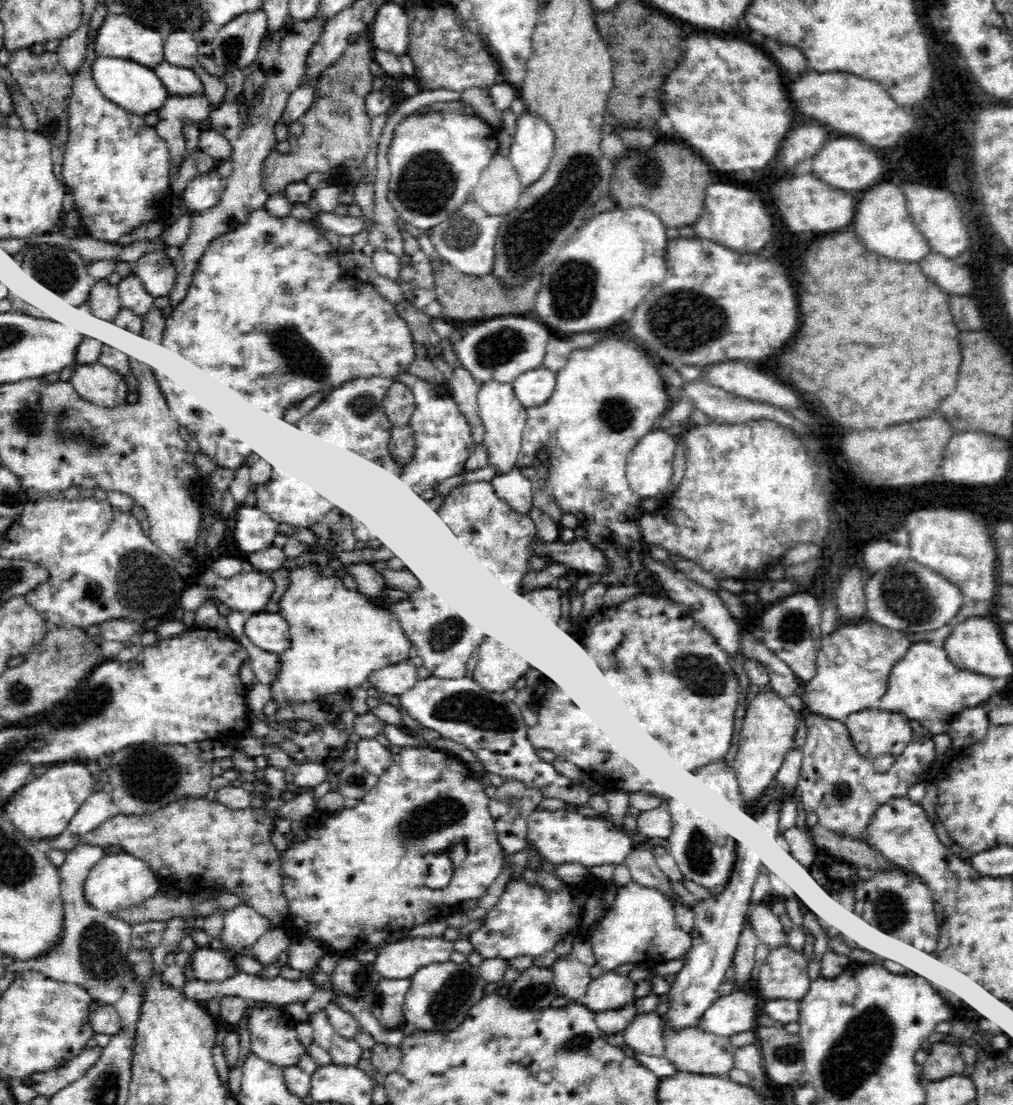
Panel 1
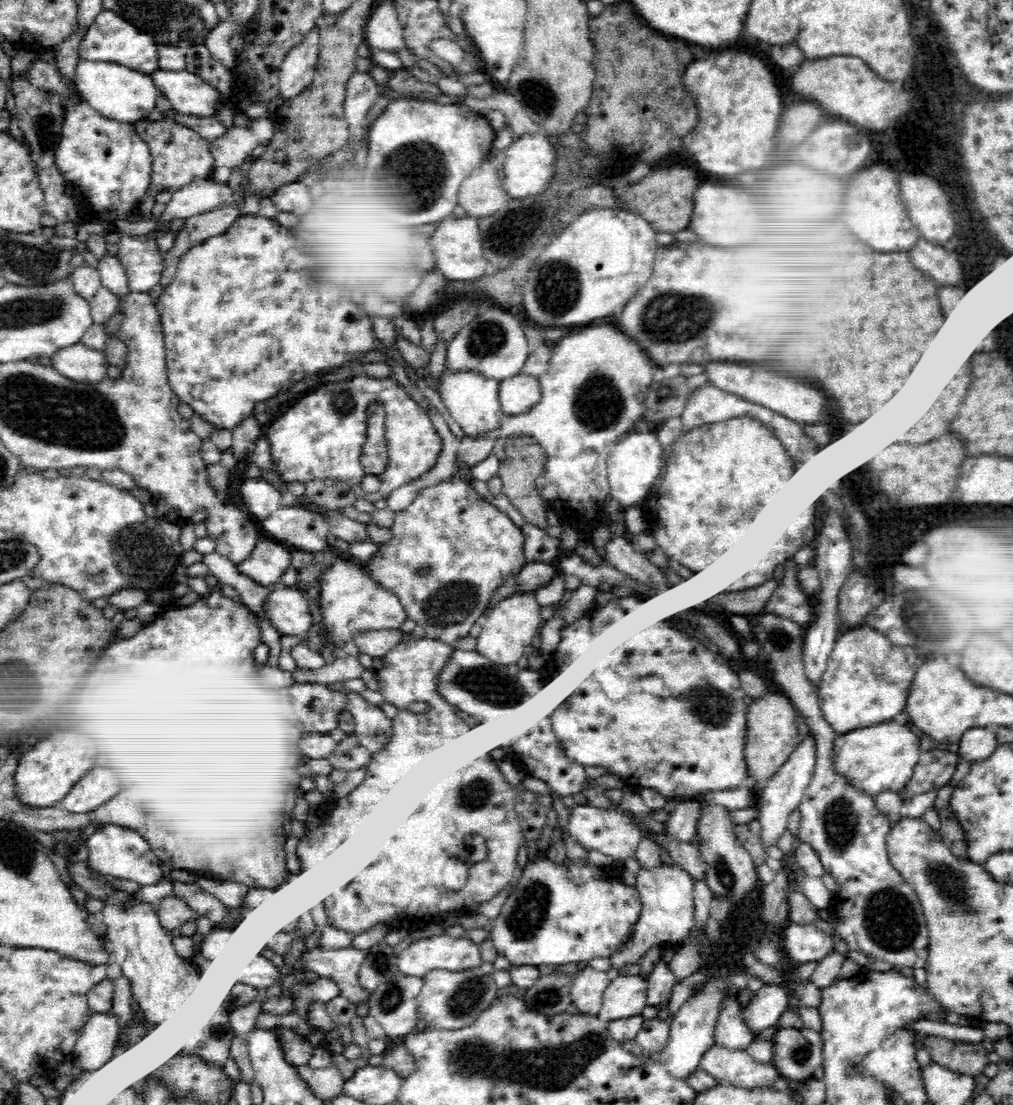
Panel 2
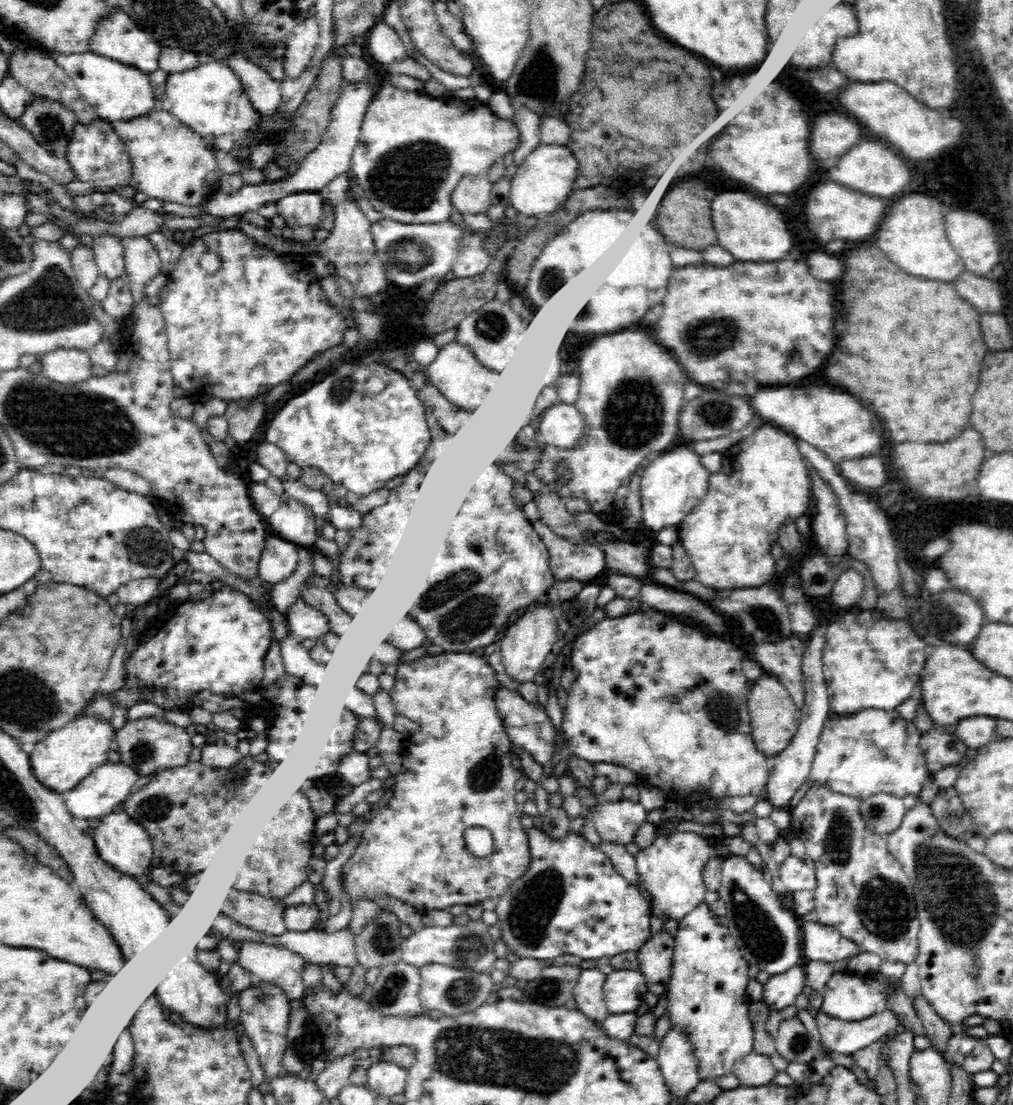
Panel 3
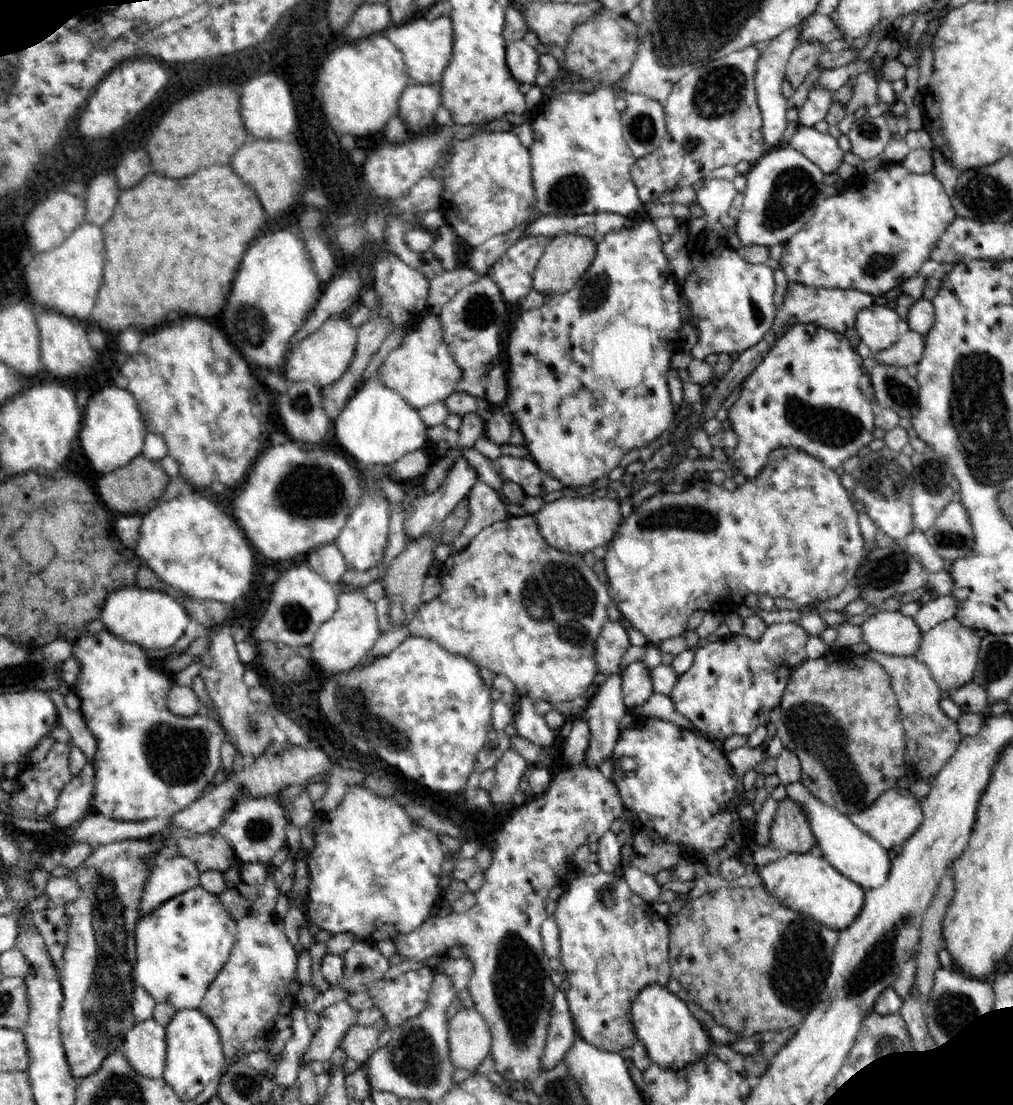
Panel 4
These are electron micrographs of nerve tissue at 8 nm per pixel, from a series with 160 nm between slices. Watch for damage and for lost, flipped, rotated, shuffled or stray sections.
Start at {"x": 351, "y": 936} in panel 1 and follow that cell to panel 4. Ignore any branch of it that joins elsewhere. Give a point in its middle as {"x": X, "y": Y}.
{"x": 793, "y": 530}

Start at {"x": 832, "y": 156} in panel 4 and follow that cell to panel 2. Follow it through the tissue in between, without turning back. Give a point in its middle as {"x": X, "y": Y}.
{"x": 768, "y": 1002}

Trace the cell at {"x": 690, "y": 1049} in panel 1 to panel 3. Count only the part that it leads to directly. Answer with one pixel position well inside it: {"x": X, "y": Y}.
{"x": 753, "y": 1070}

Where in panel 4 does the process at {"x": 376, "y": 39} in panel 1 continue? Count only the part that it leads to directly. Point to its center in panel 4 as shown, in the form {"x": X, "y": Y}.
{"x": 73, "y": 803}

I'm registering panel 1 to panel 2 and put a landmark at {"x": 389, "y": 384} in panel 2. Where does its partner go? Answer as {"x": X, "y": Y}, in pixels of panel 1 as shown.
{"x": 414, "y": 375}

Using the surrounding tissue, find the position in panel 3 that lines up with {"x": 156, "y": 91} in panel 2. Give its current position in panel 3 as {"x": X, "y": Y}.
{"x": 151, "y": 90}

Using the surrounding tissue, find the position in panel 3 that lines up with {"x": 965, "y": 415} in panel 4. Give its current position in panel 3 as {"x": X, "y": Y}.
{"x": 507, "y": 1041}

